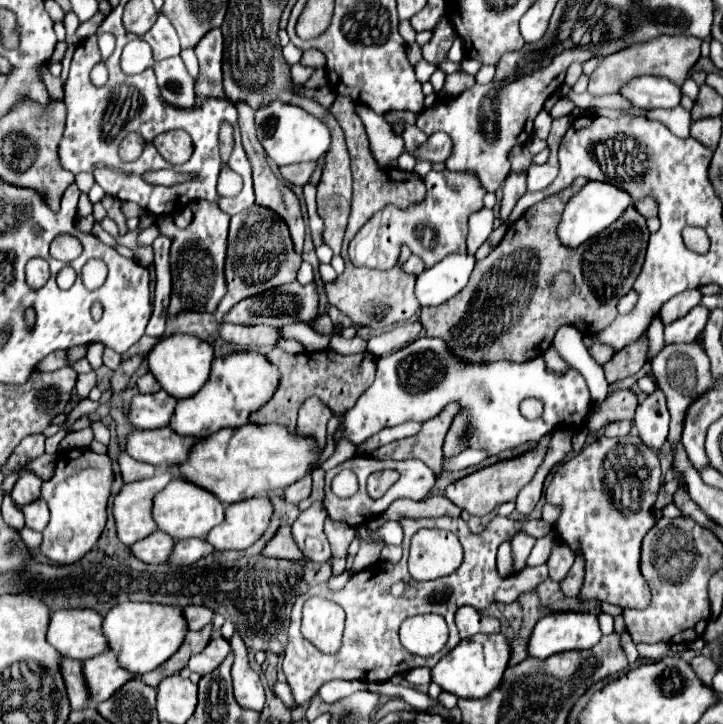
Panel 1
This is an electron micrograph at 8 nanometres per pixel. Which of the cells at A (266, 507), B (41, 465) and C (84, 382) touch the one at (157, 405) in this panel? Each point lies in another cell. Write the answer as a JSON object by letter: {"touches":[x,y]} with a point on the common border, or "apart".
{"A":"apart","B":"apart","C":"apart"}

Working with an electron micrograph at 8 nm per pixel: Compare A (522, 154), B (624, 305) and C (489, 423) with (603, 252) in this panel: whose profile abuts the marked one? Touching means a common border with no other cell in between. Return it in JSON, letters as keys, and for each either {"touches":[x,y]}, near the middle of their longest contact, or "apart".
{"A":"apart","B":{"touches":[620,299]},"C":{"touches":[476,362]}}

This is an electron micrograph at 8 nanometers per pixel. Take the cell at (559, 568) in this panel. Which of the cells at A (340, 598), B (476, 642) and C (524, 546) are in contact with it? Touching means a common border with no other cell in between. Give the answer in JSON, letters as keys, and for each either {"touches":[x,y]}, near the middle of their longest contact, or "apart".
{"A":{"touches":[550,551]},"B":"apart","C":"apart"}

